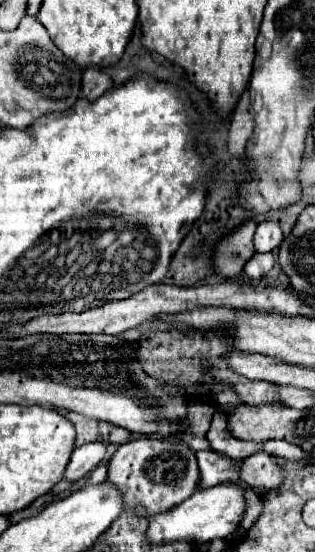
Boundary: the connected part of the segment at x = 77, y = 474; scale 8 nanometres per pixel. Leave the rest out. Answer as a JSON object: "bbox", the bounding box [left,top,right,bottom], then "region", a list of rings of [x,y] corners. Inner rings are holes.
{"bbox":[64,442,106,482],"region":[[[88,442],[88,444],[76,448],[66,466],[64,480],[66,482],[82,480],[88,472],[92,472],[98,466],[98,462],[104,458],[104,452],[106,452],[104,442]]]}

